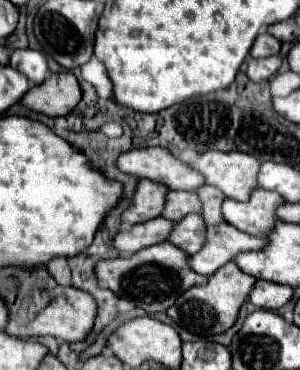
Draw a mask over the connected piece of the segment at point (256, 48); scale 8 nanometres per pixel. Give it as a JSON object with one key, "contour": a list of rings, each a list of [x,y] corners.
{"contour":[[[260,33],[254,39],[250,55],[252,57],[270,57],[270,55],[276,55],[278,51],[280,51],[280,41],[274,39],[270,33]]]}

